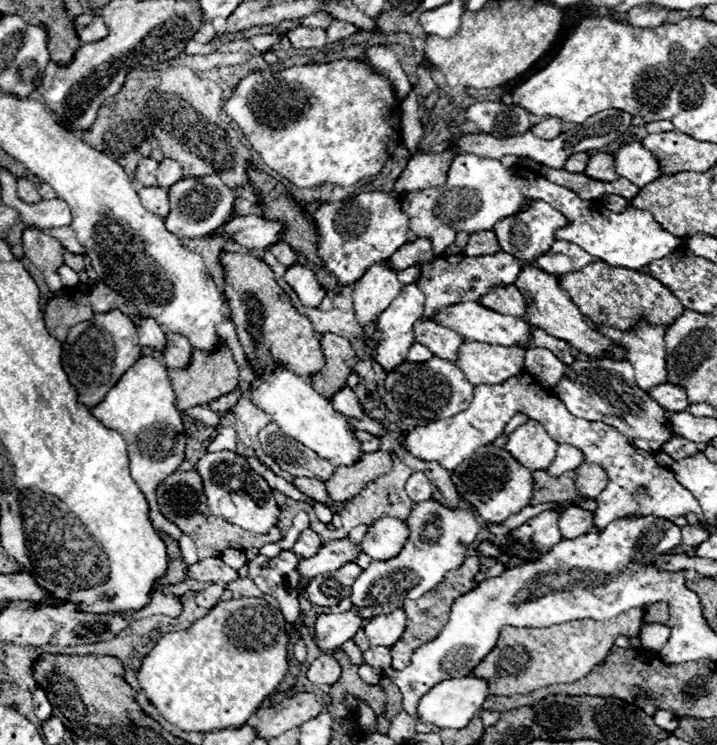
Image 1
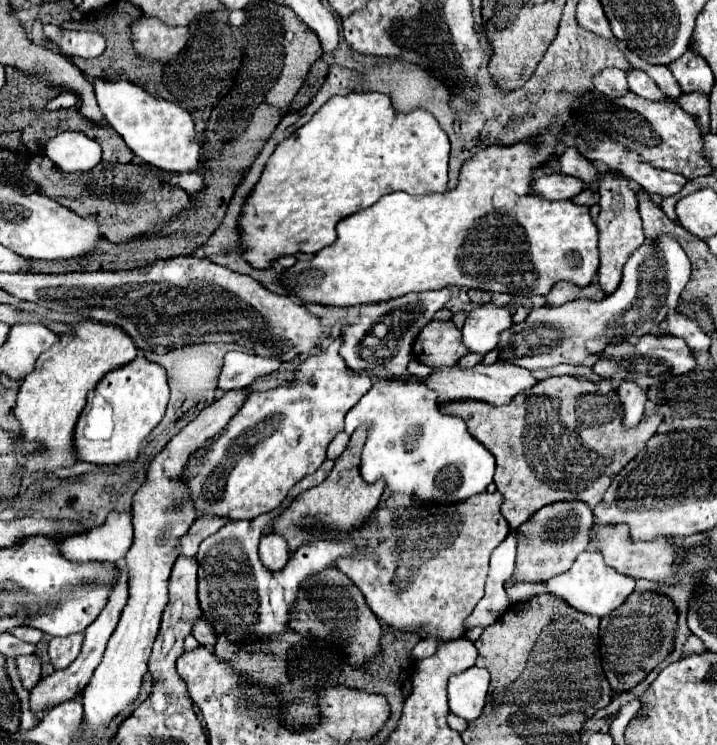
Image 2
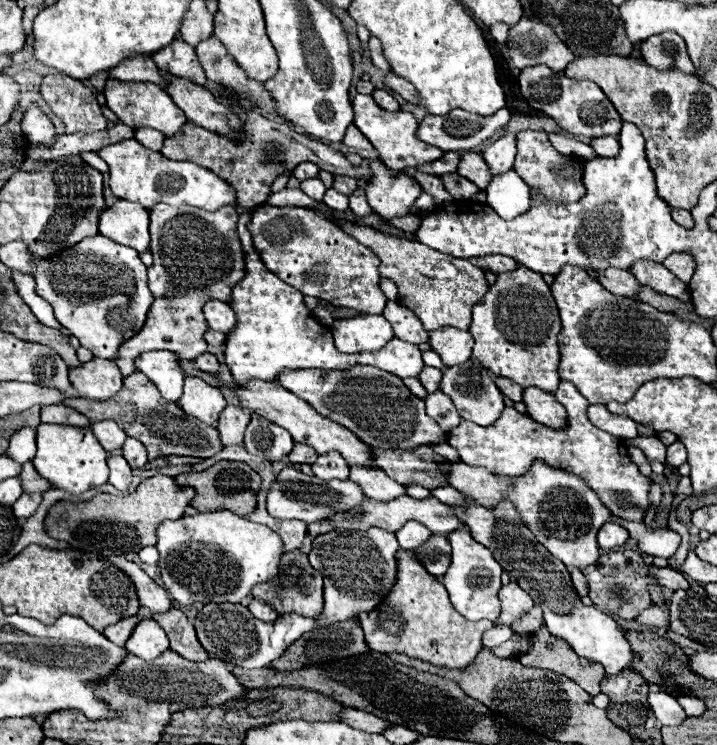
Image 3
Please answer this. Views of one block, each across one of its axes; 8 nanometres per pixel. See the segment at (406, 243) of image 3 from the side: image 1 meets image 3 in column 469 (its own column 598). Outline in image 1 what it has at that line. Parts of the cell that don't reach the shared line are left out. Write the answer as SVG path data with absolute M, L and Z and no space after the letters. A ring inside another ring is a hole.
M604 262L588 264L572 276L560 276L558 286L568 292L568 298L578 306L578 310L594 322L594 326L616 328L630 332L636 328L638 320L644 318L652 326L670 326L684 312L680 300L664 288L656 278L644 272L628 272L626 268L612 268Z

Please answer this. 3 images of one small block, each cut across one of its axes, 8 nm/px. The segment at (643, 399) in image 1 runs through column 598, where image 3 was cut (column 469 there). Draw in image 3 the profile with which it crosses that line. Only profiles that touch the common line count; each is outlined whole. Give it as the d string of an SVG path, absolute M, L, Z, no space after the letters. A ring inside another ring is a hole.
M472 362L446 368L444 376L442 376L442 382L440 382L440 390L446 396L452 398L454 406L458 408L458 412L464 420L470 420L470 422L480 424L480 426L494 424L500 418L500 412L504 412L504 408L506 408L504 406L504 396L496 388L488 370L486 368L472 368Z

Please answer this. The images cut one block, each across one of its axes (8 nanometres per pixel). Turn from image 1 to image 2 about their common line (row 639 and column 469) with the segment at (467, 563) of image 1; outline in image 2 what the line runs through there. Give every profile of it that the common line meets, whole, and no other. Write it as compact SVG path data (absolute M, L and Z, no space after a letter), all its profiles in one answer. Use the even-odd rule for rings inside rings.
M572 376L542 380L504 408L460 400L460 404L442 404L440 412L462 418L468 432L496 458L494 484L504 498L500 512L512 530L526 522L540 506L552 502L584 500L594 508L616 472L636 458L662 422L660 414L650 414L632 430L620 428L620 398L612 388L612 380L592 384Z

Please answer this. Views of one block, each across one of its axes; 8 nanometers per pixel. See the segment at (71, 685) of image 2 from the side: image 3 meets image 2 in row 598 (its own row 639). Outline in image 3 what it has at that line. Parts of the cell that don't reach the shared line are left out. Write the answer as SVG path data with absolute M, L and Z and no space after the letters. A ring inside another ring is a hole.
M132 616L132 618L120 620L120 622L116 622L116 624L108 626L108 628L104 628L102 634L104 634L108 640L112 640L114 644L124 646L126 640L128 640L128 636L132 634L132 630L134 630L134 626L136 626L138 622L140 622L140 616Z

